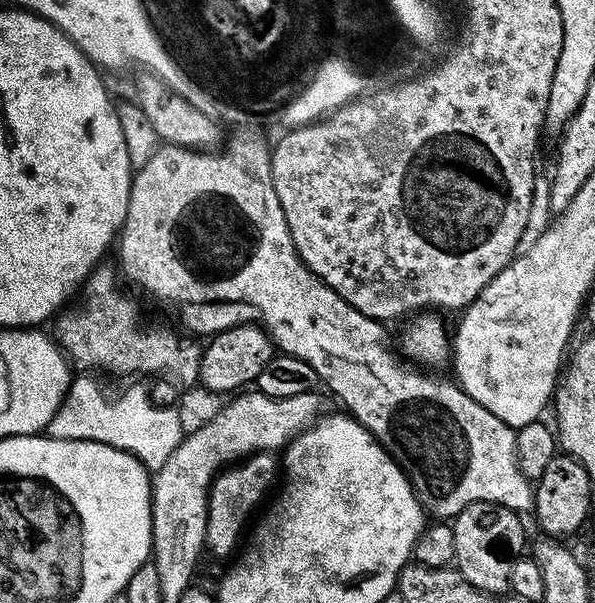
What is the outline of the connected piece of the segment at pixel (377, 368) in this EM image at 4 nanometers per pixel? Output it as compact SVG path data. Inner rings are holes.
M255 134L249 135L247 140L243 142L239 138L230 138L228 137L225 142L227 150L220 149L218 152L186 150L183 146L170 144L160 145L149 160L149 164L145 164L145 168L134 171L131 180L129 208L123 221L123 228L117 235L120 266L118 266L118 269L121 274L121 269L123 269L124 275L122 274L122 277L124 279L127 277L133 285L140 286L149 297L156 298L157 301L164 302L167 306L172 306L179 313L180 320L192 330L192 332L190 331L192 335L220 334L222 330L228 330L234 326L244 326L250 322L262 326L267 335L271 337L271 341L282 353L297 356L297 360L305 360L305 364L309 364L309 368L313 368L313 372L317 372L320 383L324 387L327 385L347 405L344 406L346 413L357 419L375 437L375 441L383 447L386 454L403 469L408 482L415 489L415 495L423 503L426 513L430 517L431 514L435 517L432 519L453 520L461 511L469 508L469 504L474 502L501 504L516 512L530 511L535 505L535 491L532 479L526 478L519 470L519 461L515 451L516 431L509 424L497 420L497 416L493 416L493 412L489 412L489 408L481 408L481 404L477 404L477 400L469 397L454 381L448 380L446 382L443 378L434 378L431 375L434 373L424 372L412 365L410 361L404 360L398 353L395 355L391 351L390 344L387 343L387 334L383 331L386 330L384 323L374 318L366 318L364 314L357 312L357 308L353 308L345 300L341 300L341 296L337 296L337 292L333 292L333 288L326 286L299 259L299 253L293 244L293 236L289 232L289 224L285 220L285 212L281 208L281 200L277 200L277 192L273 188L269 146L266 146Z

